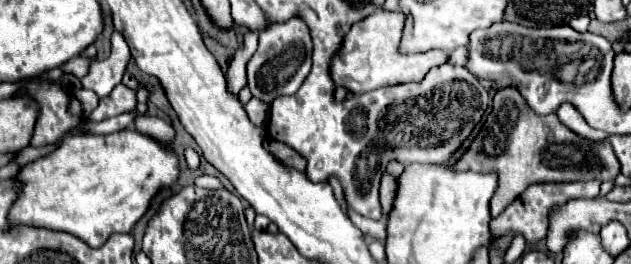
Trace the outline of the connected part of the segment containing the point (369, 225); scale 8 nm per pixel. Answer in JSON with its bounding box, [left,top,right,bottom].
[348,212,386,242]

